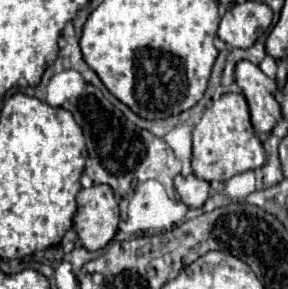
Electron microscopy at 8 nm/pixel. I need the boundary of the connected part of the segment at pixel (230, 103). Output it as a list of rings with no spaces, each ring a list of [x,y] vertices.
[[[225,93],[213,101],[193,127],[193,173],[205,181],[227,181],[265,163],[265,149],[253,131],[243,93]]]

